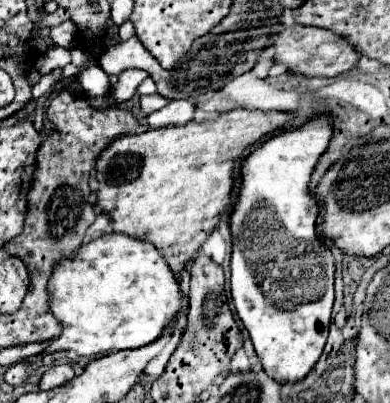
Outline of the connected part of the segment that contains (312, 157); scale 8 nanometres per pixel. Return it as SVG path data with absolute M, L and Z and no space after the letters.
M327 111L305 127L277 135L255 149L243 163L241 195L231 215L233 257L231 257L231 297L235 311L251 335L263 371L281 383L299 383L315 367L323 353L333 307L333 257L315 233L317 203L307 193L307 183L321 153L331 139L331 117Z

